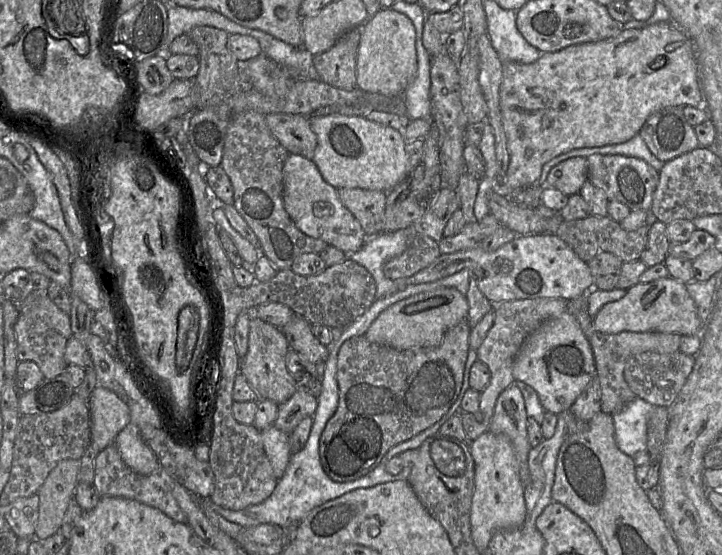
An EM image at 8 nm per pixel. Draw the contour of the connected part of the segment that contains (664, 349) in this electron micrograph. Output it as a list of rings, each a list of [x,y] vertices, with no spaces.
[[[624,331],[618,334],[592,332],[586,334],[586,336],[594,357],[595,375],[601,387],[600,411],[614,415],[623,410],[636,397],[624,378],[624,368],[627,360],[636,354],[647,351],[660,354],[674,353],[680,349],[682,335],[662,332]]]

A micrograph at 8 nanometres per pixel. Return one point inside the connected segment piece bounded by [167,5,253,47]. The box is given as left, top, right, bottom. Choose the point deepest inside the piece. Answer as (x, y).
(181, 20)

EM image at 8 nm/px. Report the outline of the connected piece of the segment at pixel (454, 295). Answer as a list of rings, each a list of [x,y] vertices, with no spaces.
[[[441,287],[391,305],[379,314],[364,335],[370,342],[395,349],[434,347],[450,328],[466,320],[468,309],[464,294],[456,288]]]

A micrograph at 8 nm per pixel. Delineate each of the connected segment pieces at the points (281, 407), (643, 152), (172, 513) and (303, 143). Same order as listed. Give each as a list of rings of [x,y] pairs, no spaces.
[[[297,390],[286,402],[278,405],[274,426],[290,435],[304,418],[313,417],[317,406],[316,397]]]
[[[637,134],[624,143],[602,147],[578,148],[554,157],[543,165],[541,176],[536,185],[541,187],[546,186],[546,179],[550,170],[560,162],[573,157],[587,158],[594,154],[623,155],[639,158],[645,161],[648,165],[651,165],[658,172],[665,164],[665,162],[659,160],[651,153],[641,135]]]
[[[109,445],[97,454],[94,468],[93,486],[100,497],[109,496],[136,500],[159,509],[176,522],[187,522],[185,513],[172,495],[172,485],[176,481],[161,466],[149,475],[138,474],[125,464],[115,445]]]
[[[269,113],[265,115],[265,121],[271,134],[290,154],[313,159],[317,137],[311,129],[307,116]]]

